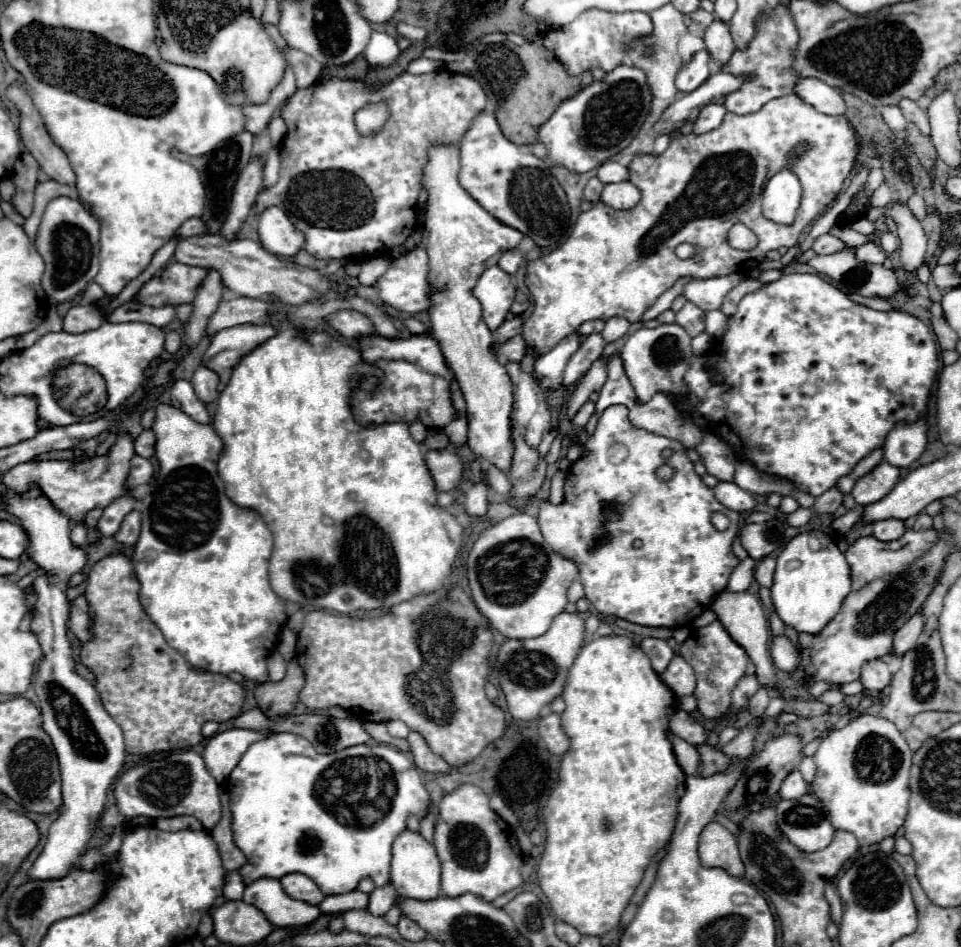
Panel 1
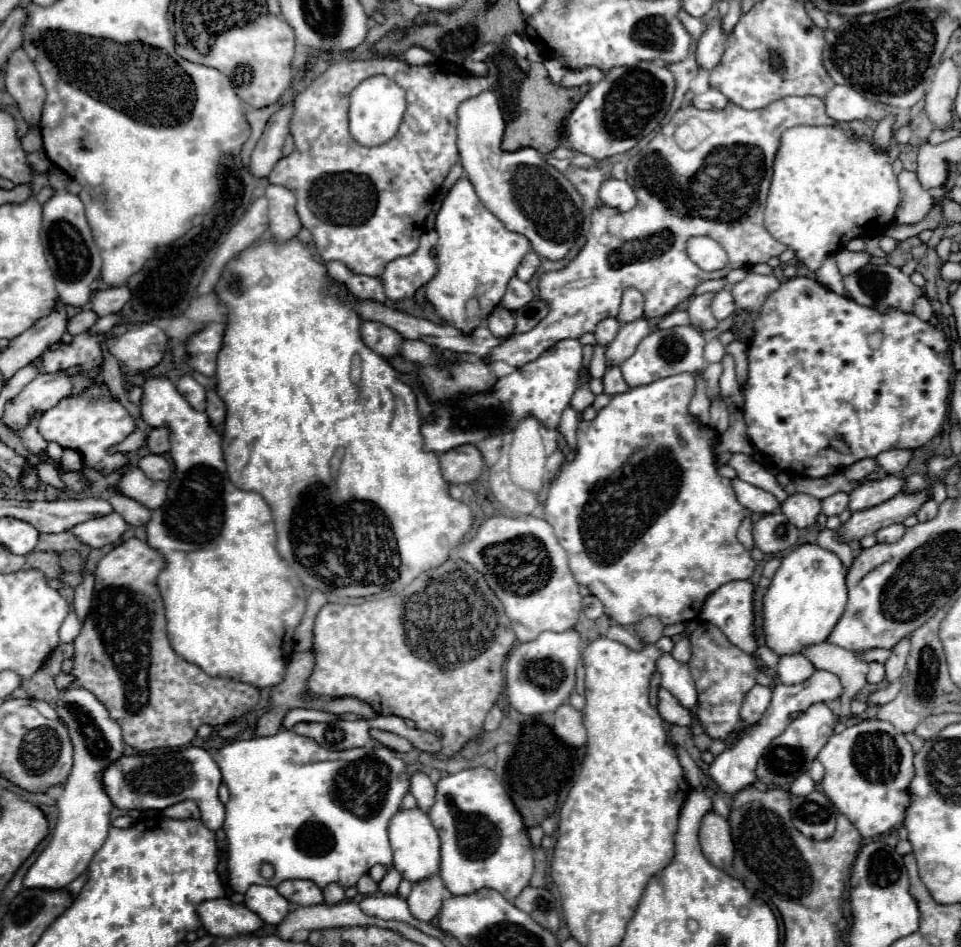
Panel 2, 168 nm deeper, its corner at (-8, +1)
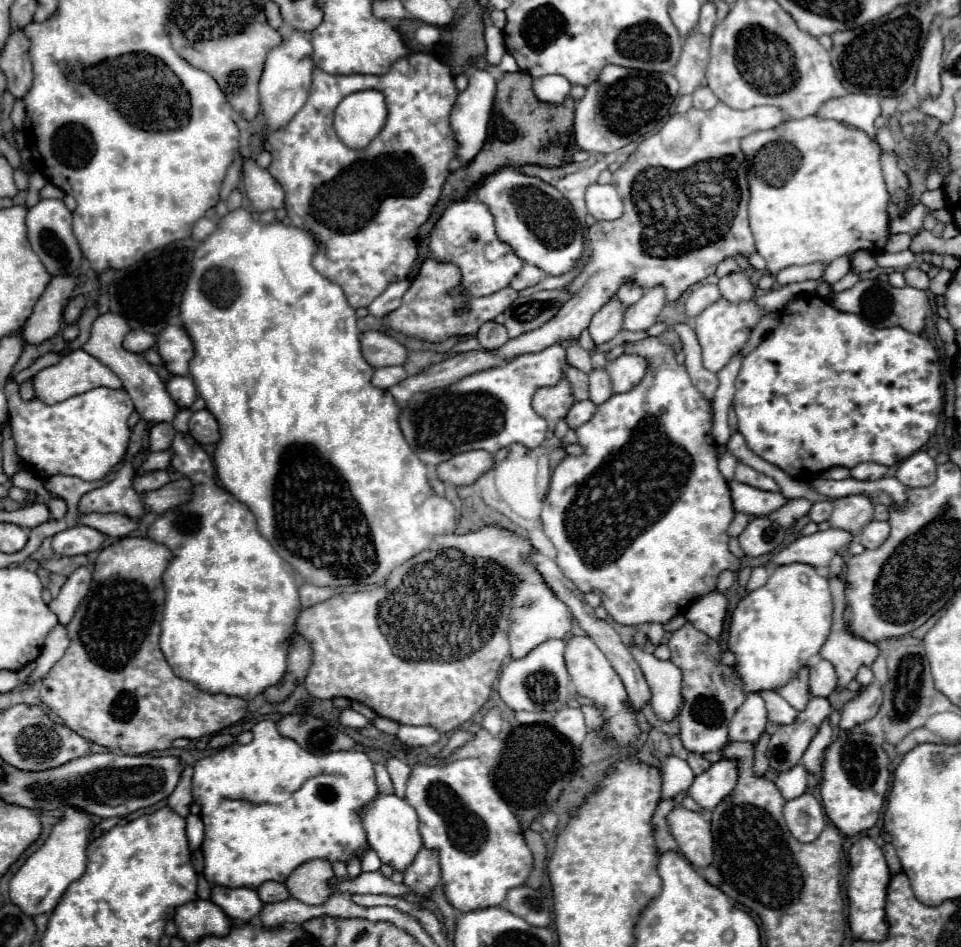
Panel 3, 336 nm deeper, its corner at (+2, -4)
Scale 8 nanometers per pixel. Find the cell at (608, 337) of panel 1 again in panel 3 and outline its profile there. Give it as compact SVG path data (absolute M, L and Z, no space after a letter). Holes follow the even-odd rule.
M623 284L623 286L619 288L619 292L617 292L617 298L621 300L621 304L623 304L625 308L629 308L631 304L635 304L641 296L643 296L643 290L637 288L637 286L633 286L633 284Z

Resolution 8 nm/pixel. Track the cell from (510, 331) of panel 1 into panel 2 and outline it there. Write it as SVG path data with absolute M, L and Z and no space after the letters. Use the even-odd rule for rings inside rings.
M533 299L525 307L515 311L515 321L517 321L517 333L531 331L545 315L549 313L549 303L543 299Z

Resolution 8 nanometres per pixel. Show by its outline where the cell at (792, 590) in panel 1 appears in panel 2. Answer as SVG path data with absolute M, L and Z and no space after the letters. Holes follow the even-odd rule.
M805 543L793 549L777 569L763 597L765 645L779 657L801 653L805 647L823 643L847 605L845 567L831 551Z

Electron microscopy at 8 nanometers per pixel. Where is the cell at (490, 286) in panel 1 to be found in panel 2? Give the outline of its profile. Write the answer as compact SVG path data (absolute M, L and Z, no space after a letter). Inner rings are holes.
M497 307L487 319L487 327L495 337L509 337L515 333L515 319L513 319L511 311Z

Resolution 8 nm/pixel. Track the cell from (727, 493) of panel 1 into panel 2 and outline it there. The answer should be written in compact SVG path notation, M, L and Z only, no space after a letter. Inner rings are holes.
M733 479L733 489L737 493L739 503L747 507L751 513L773 513L779 507L779 501L773 493L763 491L741 479Z

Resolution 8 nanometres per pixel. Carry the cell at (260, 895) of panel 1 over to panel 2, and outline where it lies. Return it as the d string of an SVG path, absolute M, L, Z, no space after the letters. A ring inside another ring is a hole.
M251 885L245 893L245 907L257 913L265 923L277 925L289 911L289 901L277 893L275 887Z

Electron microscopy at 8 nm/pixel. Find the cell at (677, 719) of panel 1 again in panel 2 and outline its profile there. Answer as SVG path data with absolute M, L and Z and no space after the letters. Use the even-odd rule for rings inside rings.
M659 687L659 691L657 691L657 711L667 723L675 723L675 725L683 725L683 727L687 727L691 723L689 711L685 707L681 707L677 703L677 699L673 699L673 695L669 695L669 691L665 691L663 687Z

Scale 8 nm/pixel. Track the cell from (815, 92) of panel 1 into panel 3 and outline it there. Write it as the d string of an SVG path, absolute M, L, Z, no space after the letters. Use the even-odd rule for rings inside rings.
M847 94L841 98L831 98L819 108L817 118L831 118L839 120L847 126L855 126L863 132L867 132L871 138L875 136L875 118L881 114L879 98L867 96L867 94Z

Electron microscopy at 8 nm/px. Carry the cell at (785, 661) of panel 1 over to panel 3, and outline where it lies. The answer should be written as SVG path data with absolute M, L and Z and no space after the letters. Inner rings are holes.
M803 666L787 684L775 688L779 696L783 696L795 710L803 710L811 698L809 694L809 668Z

